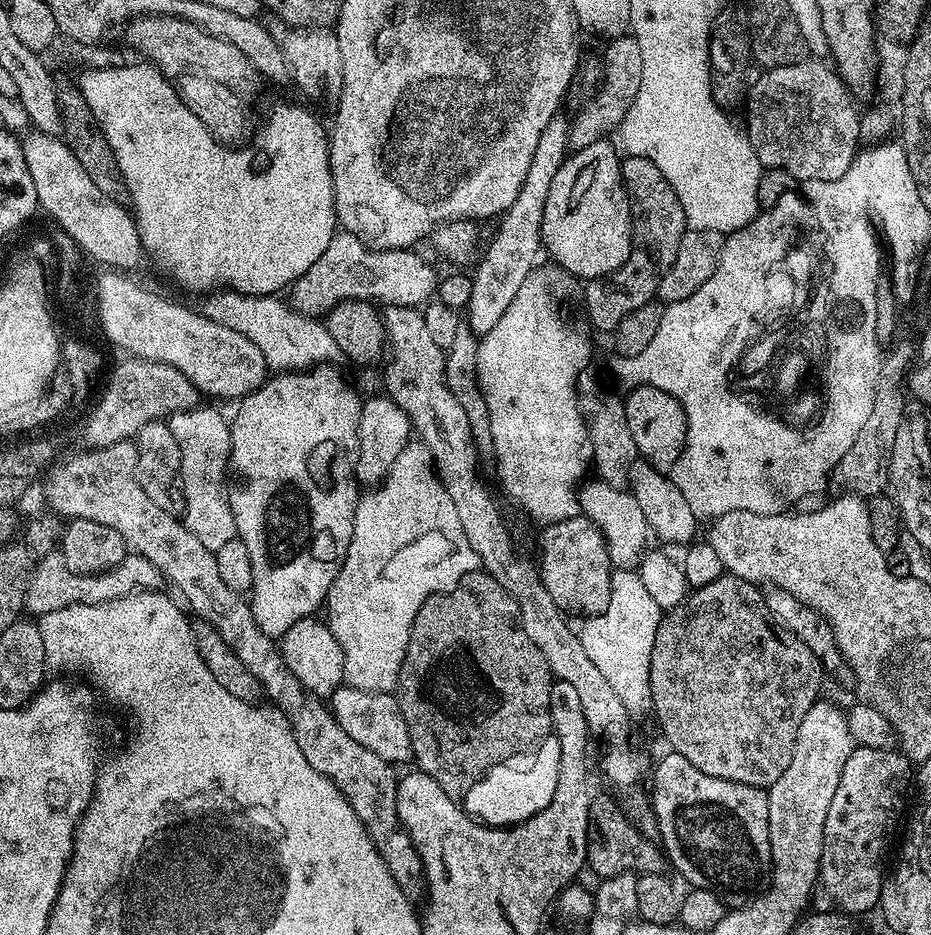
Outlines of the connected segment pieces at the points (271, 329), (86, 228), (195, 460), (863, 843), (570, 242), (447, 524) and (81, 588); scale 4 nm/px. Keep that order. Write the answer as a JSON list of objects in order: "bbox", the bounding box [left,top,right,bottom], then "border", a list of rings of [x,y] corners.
[{"bbox":[202,290,341,373],"border":[[[212,290],[203,300],[202,313],[207,320],[230,326],[230,330],[238,330],[238,334],[246,334],[246,338],[262,350],[265,365],[269,369],[276,368],[272,370],[277,373],[303,372],[341,359],[338,342],[334,342],[327,323],[313,316],[303,316],[275,295],[247,296],[235,290]]]},{"bbox":[22,130,146,270],"border":[[[32,130],[22,143],[30,178],[34,178],[37,205],[57,220],[58,228],[73,239],[81,253],[89,252],[108,270],[132,270],[128,268],[136,268],[146,260],[133,213],[94,186],[90,174],[82,170],[82,162],[74,158],[63,139]]]},{"bbox":[167,406,237,553],"border":[[[197,406],[167,417],[167,424],[180,451],[180,486],[184,494],[182,522],[202,542],[216,553],[226,542],[237,539],[234,514],[228,501],[228,459],[232,449],[232,426],[229,417],[216,408]]]},{"bbox":[814,746,910,914],"border":[[[859,746],[853,747],[850,758],[846,758],[846,766],[842,766],[842,778],[838,778],[838,790],[834,790],[834,802],[832,803],[833,809],[839,808],[852,808],[852,817],[849,820],[844,820],[840,824],[840,828],[825,831],[824,833],[824,855],[822,857],[822,867],[820,869],[820,878],[814,889],[814,900],[817,904],[819,911],[830,912],[837,911],[845,914],[857,914],[856,912],[868,912],[877,907],[880,903],[880,892],[884,889],[884,881],[886,879],[886,868],[884,872],[884,863],[888,860],[888,847],[892,844],[892,835],[896,832],[896,827],[901,827],[902,816],[900,820],[900,811],[904,808],[904,795],[908,792],[908,767],[910,761],[907,756],[901,754],[899,751],[891,748],[862,748]]]},{"bbox":[540,138,632,282],"border":[[[607,138],[590,142],[582,150],[572,152],[564,164],[554,174],[554,182],[550,182],[550,194],[546,194],[546,208],[542,210],[540,226],[540,243],[545,253],[552,255],[552,260],[560,268],[565,268],[580,282],[599,280],[601,276],[609,276],[624,265],[630,258],[632,249],[632,211],[628,205],[628,191],[624,189],[620,173],[621,153]]]},{"bbox":[326,442,480,693],"border":[[[409,442],[402,450],[402,454],[398,454],[398,458],[394,458],[394,466],[390,466],[390,470],[384,476],[384,483],[375,490],[365,492],[368,493],[365,496],[363,493],[356,502],[354,534],[350,538],[346,558],[342,562],[338,578],[334,578],[334,582],[328,591],[326,623],[330,633],[334,634],[334,638],[338,640],[338,645],[342,648],[342,654],[345,655],[343,683],[347,687],[366,690],[367,692],[395,693],[400,667],[406,658],[406,650],[410,642],[410,630],[414,626],[414,618],[418,614],[418,610],[422,610],[424,603],[432,596],[438,596],[441,592],[451,592],[457,582],[466,578],[466,574],[477,571],[480,568],[480,559],[478,554],[474,554],[474,546],[470,546],[470,538],[466,538],[466,530],[462,530],[462,522],[458,519],[458,510],[454,510],[454,502],[450,502],[450,494],[440,481],[440,475],[437,474],[435,466],[432,465],[430,450],[424,444]]]},{"bbox":[24,551,162,618],"border":[[[59,551],[48,553],[38,566],[32,569],[24,594],[24,607],[33,617],[39,618],[50,614],[50,610],[62,610],[75,604],[101,604],[129,596],[131,592],[155,592],[161,587],[162,577],[158,566],[145,556],[129,554],[118,566],[98,574],[78,574],[72,572],[70,566],[60,556]]]}]

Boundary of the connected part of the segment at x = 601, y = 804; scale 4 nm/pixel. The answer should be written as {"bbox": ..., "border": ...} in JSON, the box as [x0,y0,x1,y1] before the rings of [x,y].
{"bbox":[587,795,666,878],"border":[[[593,795],[588,815],[587,871],[592,871],[596,878],[621,876],[623,872],[633,874],[663,873],[666,868],[666,860],[661,849],[655,843],[652,845],[643,835],[647,836],[629,819],[625,809],[623,812],[608,796]]]}

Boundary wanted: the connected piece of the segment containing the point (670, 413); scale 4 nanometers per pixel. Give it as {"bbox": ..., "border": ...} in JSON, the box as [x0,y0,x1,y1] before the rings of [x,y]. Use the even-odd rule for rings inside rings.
{"bbox":[623,384,686,473],"border":[[[637,384],[629,392],[632,393],[623,397],[626,423],[630,426],[639,459],[658,472],[671,473],[686,442],[686,416],[682,406],[666,394],[666,390],[658,390],[649,384]]]}

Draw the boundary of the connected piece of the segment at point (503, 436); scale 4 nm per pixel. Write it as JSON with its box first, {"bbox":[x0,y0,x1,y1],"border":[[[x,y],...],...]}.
{"bbox":[476,274,592,526],"border":[[[539,274],[528,276],[526,282],[522,282],[522,290],[514,294],[514,302],[506,306],[506,314],[498,318],[494,330],[478,340],[476,376],[480,379],[480,388],[490,410],[496,476],[505,494],[518,507],[525,508],[534,519],[541,520],[540,524],[544,526],[577,515],[578,489],[589,475],[587,472],[590,472],[592,443],[578,399],[578,381],[582,376],[580,367],[587,360],[587,338],[575,332],[560,317],[556,296],[547,278]]]}

